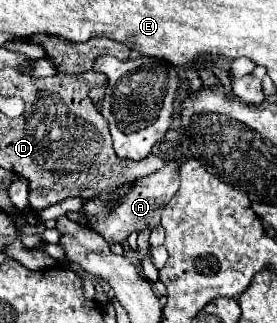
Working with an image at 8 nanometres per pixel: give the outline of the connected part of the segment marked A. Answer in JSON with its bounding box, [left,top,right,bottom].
[79,161,179,245]

